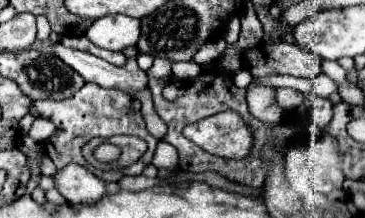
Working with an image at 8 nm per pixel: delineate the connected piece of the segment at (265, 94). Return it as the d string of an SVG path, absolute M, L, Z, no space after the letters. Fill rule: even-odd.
M250 85L246 93L248 101L248 111L252 117L260 119L262 123L270 125L272 129L280 125L282 121L282 109L274 101L274 89L272 87L262 87L262 85Z

